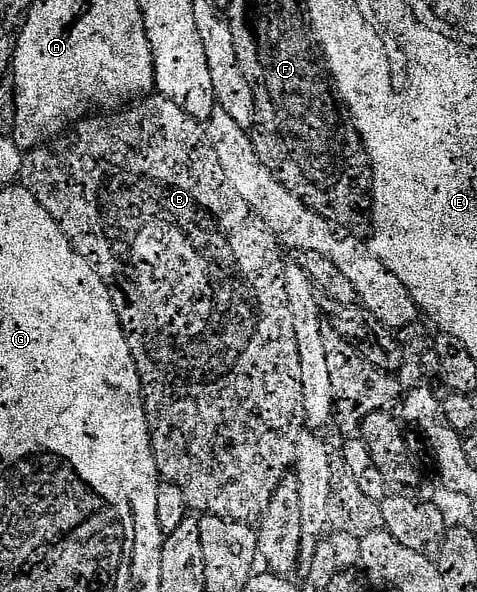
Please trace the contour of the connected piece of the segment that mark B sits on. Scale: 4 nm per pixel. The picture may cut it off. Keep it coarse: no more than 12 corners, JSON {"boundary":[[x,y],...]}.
{"boundary":[[145,96],[19,181],[106,284],[161,479],[270,504],[281,241]]}

